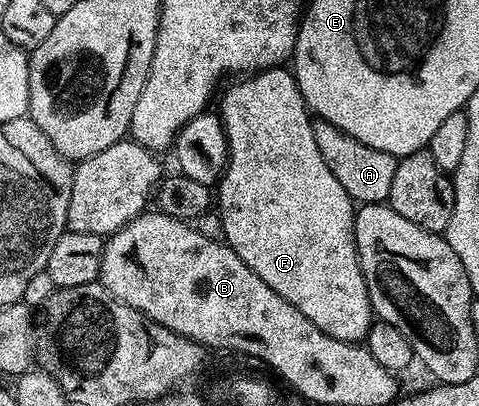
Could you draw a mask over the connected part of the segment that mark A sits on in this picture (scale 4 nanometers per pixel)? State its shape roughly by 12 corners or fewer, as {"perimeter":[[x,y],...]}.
{"perimeter":[[315,120],[316,147],[355,203],[389,202],[399,158]]}

